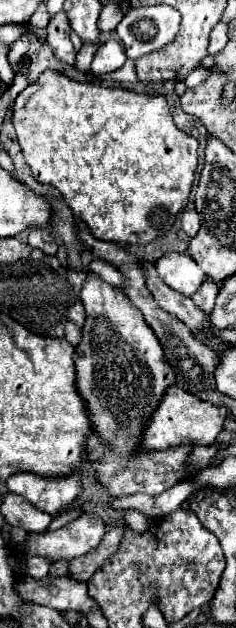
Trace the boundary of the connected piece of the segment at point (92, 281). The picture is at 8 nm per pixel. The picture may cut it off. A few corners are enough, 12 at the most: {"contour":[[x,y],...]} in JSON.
{"contour":[[89,271],[77,385],[111,495],[159,495],[191,447],[127,457],[175,383],[121,289]]}

